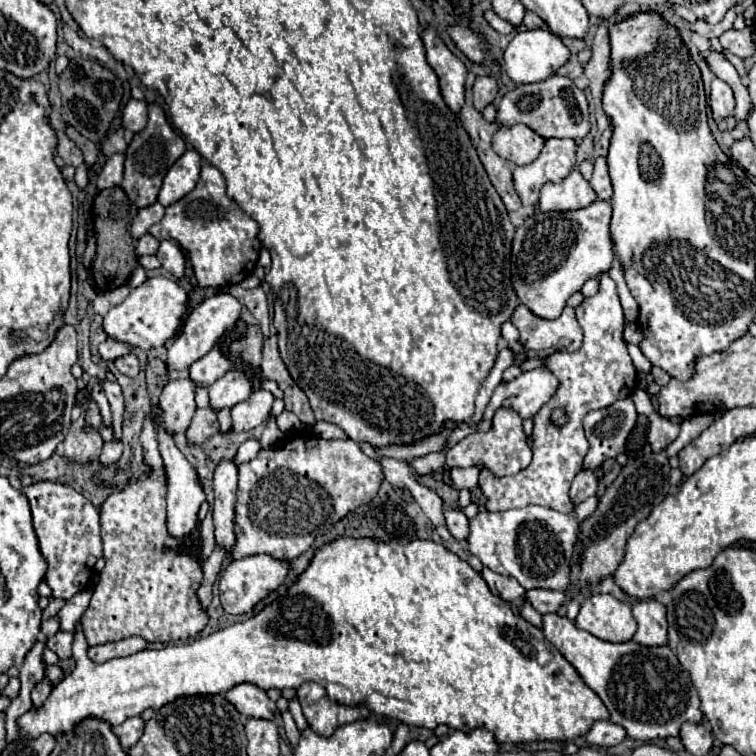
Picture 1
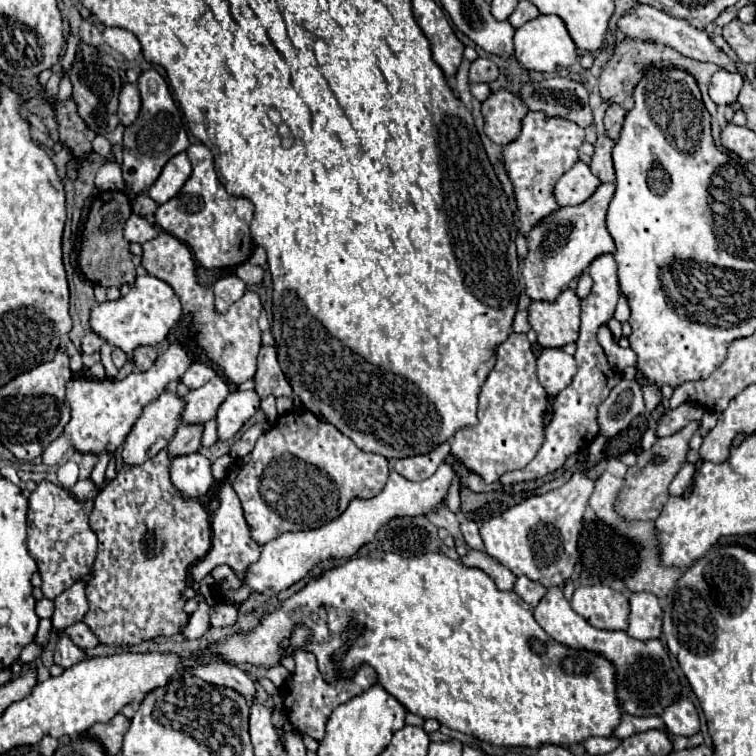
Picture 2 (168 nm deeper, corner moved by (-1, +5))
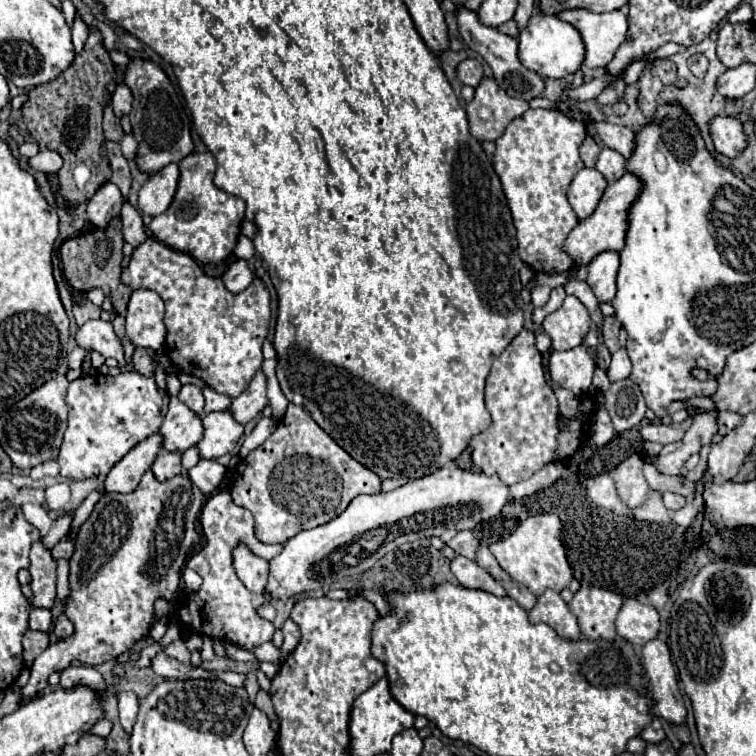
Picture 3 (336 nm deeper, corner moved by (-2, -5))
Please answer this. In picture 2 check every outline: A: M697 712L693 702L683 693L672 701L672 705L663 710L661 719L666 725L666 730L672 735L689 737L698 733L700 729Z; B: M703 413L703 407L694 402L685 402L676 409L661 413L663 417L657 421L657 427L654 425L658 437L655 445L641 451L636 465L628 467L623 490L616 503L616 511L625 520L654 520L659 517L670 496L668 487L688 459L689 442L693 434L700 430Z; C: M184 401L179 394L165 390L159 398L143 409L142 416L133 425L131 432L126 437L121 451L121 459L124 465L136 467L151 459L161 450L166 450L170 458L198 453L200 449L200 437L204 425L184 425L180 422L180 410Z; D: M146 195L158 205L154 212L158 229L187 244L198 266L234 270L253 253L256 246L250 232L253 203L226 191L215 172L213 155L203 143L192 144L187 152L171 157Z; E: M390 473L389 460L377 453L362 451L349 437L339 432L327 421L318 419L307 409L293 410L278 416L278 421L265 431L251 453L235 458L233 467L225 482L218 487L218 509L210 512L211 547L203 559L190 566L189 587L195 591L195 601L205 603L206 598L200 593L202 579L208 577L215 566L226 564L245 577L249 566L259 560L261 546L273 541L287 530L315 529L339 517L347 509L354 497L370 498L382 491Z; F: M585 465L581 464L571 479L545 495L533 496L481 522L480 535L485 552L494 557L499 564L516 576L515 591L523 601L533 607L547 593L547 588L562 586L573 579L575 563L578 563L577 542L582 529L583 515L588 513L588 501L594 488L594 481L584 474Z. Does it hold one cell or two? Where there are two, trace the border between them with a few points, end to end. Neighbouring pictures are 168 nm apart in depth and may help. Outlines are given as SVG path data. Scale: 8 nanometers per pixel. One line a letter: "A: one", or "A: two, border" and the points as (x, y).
A: one
B: two, border (699, 422), (693, 419), (672, 434), (658, 438)
C: two, border (181, 423), (167, 442), (166, 449)
D: two, border (186, 152), (191, 165), (190, 174), (173, 196), (158, 205)
E: two, border (226, 480), (238, 496), (250, 536), (260, 546)
F: two, border (516, 576), (523, 575), (532, 580), (538, 580), (546, 588)

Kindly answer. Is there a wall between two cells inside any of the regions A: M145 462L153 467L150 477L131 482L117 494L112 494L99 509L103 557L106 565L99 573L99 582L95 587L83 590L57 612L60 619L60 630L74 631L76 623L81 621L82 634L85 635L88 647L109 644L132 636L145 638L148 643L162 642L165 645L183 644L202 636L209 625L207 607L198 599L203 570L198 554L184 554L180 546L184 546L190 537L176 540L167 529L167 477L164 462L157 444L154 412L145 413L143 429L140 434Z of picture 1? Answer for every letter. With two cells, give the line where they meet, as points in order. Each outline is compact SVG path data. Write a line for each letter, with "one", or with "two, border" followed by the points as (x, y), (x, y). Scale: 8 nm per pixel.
A: two, border (92, 588), (88, 604), (80, 617), (81, 620)

